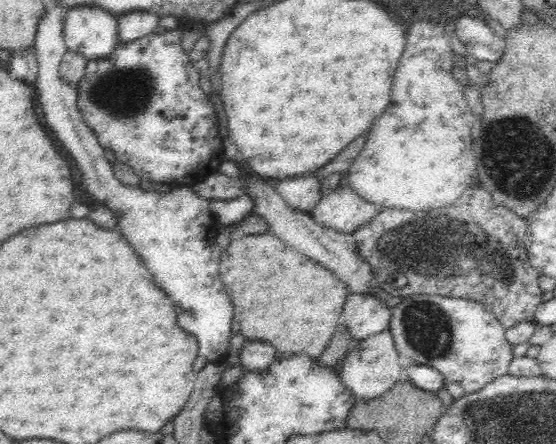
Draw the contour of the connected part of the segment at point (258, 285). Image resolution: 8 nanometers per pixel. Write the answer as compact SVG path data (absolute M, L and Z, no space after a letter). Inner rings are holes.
M265 232L232 241L219 258L219 272L232 303L236 303L240 333L247 341L272 343L282 355L320 358L334 335L336 319L340 321L347 300L347 286L332 271ZM280 247L284 249L282 253L272 251Z

